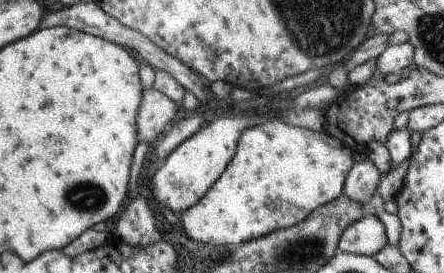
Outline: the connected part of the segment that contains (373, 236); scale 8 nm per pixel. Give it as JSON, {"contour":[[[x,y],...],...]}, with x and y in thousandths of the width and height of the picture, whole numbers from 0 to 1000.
{"contour":[[[833,769],[779,828],[759,883],[761,919],[813,938],[840,938],[869,897],[865,828]]]}

